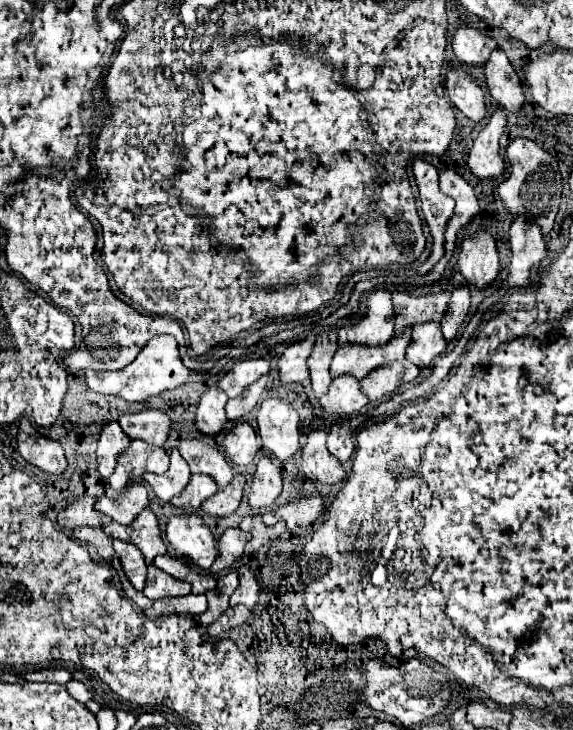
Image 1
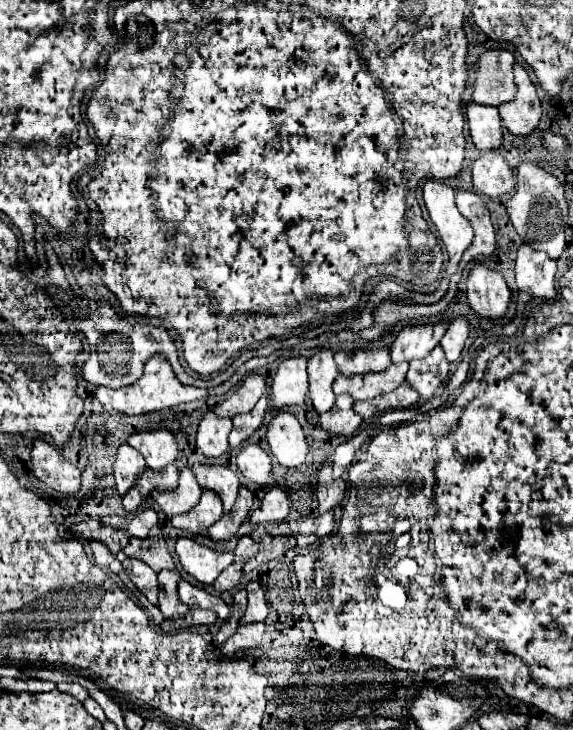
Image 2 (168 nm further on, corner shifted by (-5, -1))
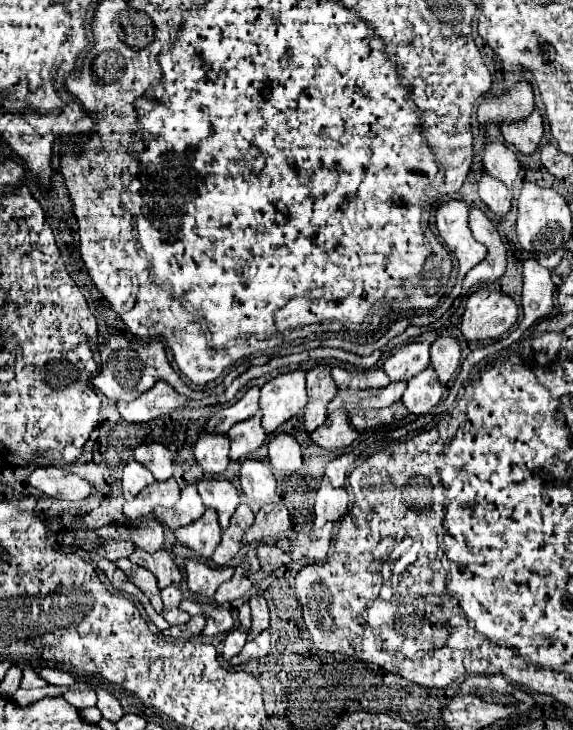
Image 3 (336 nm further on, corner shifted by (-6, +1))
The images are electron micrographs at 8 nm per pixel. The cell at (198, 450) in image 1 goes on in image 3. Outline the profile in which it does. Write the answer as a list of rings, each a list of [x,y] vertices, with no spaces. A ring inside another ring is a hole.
[[[202,479],[198,483],[198,493],[202,497],[202,503],[218,513],[220,527],[226,529],[230,517],[234,515],[240,503],[236,487],[230,481],[222,481],[222,479]]]

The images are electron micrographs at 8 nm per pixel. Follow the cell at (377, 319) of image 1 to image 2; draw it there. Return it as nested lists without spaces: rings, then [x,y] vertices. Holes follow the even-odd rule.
[[[383,345],[383,347],[375,347],[375,349],[337,351],[335,361],[343,375],[355,375],[355,373],[387,369],[391,365],[391,355],[389,355],[389,345]]]

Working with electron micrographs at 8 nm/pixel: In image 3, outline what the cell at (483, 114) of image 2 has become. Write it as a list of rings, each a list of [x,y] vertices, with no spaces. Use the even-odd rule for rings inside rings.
[[[484,127],[484,139],[486,139],[486,147],[484,147],[484,171],[488,175],[494,175],[496,179],[500,179],[506,187],[512,187],[514,181],[520,177],[522,165],[518,161],[518,155],[504,147],[504,139],[502,133],[498,131],[498,127]]]

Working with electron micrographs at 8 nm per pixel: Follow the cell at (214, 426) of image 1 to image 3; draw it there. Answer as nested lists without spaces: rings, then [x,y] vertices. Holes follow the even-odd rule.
[[[200,435],[194,445],[194,459],[208,475],[220,475],[226,471],[230,457],[230,443],[226,435]]]

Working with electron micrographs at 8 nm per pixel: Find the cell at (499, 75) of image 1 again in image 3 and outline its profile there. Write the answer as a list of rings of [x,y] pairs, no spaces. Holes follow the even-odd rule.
[[[536,109],[530,117],[518,121],[518,123],[516,121],[504,123],[502,135],[504,135],[506,143],[516,147],[518,153],[532,155],[538,149],[538,145],[542,141],[542,135],[544,135],[544,125],[542,125],[540,111]]]

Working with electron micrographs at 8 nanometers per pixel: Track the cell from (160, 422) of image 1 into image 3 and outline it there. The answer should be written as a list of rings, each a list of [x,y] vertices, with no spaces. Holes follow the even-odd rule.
[[[146,443],[134,449],[134,459],[148,467],[148,471],[152,471],[156,481],[166,481],[172,477],[172,455],[168,451],[168,447],[160,445],[160,443]]]

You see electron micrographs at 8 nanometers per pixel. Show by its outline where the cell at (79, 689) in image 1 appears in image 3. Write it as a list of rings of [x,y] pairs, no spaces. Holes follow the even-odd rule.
[[[68,691],[68,693],[64,695],[64,699],[66,699],[72,707],[76,707],[78,711],[96,705],[96,693],[94,693],[94,691]]]

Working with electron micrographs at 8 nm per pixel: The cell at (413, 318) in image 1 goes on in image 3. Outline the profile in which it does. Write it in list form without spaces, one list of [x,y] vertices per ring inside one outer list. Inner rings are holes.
[[[430,341],[402,345],[392,353],[392,357],[384,361],[382,369],[390,377],[390,381],[408,381],[430,365],[428,349],[430,349]]]

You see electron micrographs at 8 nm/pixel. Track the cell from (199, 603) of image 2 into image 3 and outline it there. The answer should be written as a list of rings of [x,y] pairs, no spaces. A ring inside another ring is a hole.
[[[182,599],[180,609],[186,611],[188,615],[202,615],[206,619],[206,627],[204,627],[202,633],[208,635],[208,637],[228,633],[234,627],[232,613],[228,609],[224,609],[224,607],[218,607],[218,605],[214,607],[210,603],[194,603],[190,599]]]

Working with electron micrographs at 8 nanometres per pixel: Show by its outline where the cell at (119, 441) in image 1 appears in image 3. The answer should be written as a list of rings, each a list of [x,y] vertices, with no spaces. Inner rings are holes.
[[[128,459],[126,467],[124,467],[124,475],[122,475],[122,493],[124,493],[124,499],[132,501],[150,483],[154,483],[152,473],[146,467],[142,467],[140,463],[136,463],[134,459]]]

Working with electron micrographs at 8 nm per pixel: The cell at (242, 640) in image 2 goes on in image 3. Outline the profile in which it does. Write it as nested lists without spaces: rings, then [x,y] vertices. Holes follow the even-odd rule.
[[[262,631],[262,633],[258,635],[258,639],[248,641],[248,643],[244,645],[244,649],[242,649],[236,657],[232,657],[230,665],[236,667],[236,665],[240,665],[240,663],[258,661],[258,659],[266,657],[268,651],[270,651],[270,635],[268,635],[268,631]]]

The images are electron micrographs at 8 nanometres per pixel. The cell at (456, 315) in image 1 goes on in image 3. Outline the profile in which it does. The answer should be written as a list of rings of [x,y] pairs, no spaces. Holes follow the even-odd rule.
[[[436,339],[430,347],[430,367],[436,371],[442,385],[450,381],[460,363],[460,341],[458,339]]]

